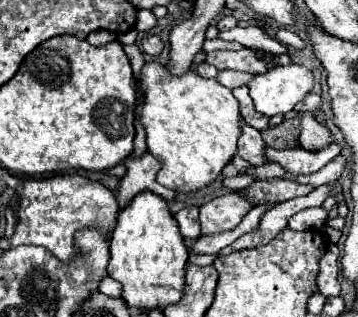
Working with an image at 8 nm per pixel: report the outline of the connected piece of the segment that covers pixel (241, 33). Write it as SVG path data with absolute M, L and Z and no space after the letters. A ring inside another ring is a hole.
M235 27L233 29L220 31L218 37L225 41L236 41L241 43L243 47L253 47L253 49L261 49L267 53L287 53L287 45L283 45L281 41L269 37L263 29L259 27Z

